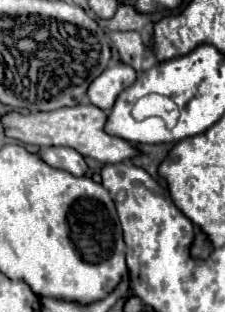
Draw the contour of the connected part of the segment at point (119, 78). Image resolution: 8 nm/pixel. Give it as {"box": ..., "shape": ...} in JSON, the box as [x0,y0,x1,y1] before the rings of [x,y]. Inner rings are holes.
{"box":[87,63,137,111],"shape":[[[119,63],[115,67],[107,67],[97,79],[91,81],[91,85],[87,89],[87,97],[99,109],[109,111],[113,107],[117,95],[123,89],[127,89],[129,85],[133,85],[135,79],[137,79],[137,73],[129,65]]]}

